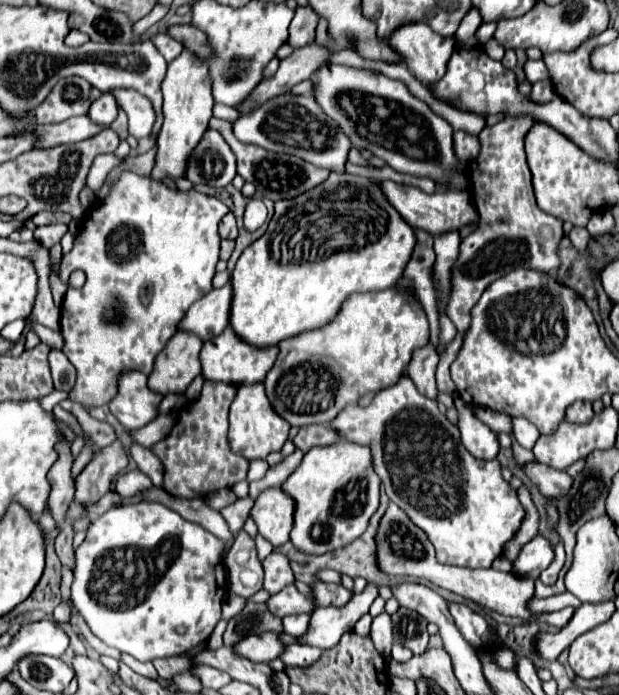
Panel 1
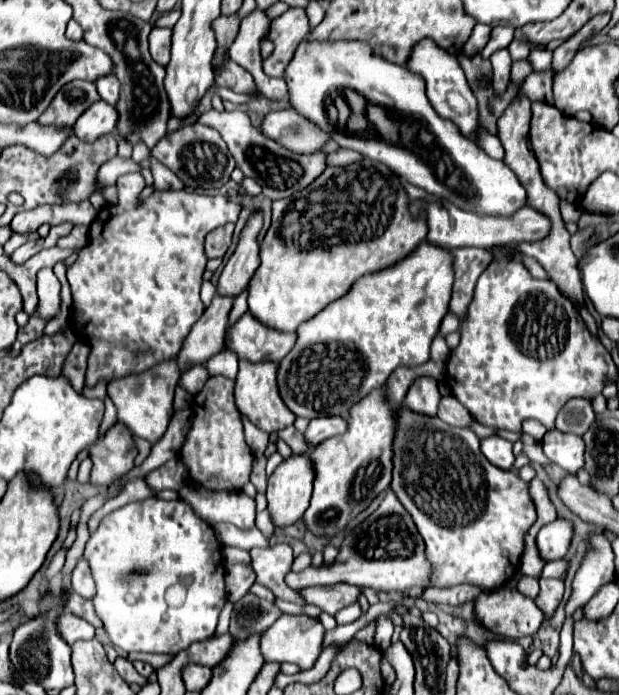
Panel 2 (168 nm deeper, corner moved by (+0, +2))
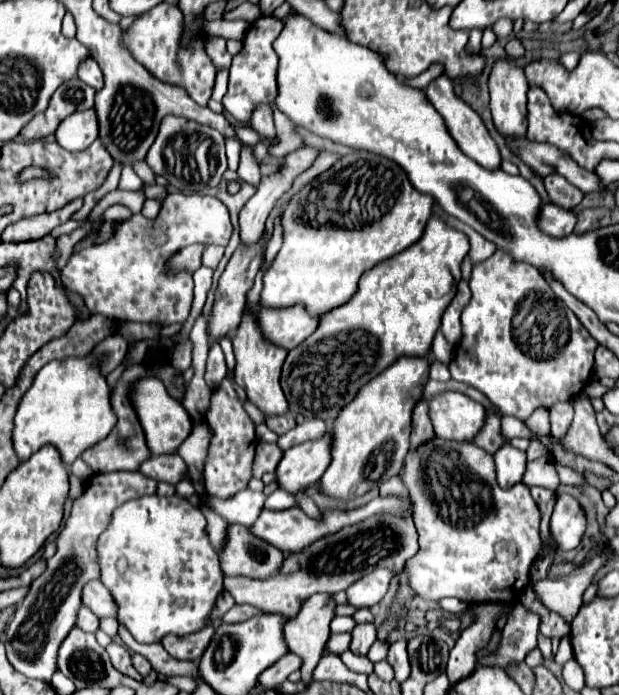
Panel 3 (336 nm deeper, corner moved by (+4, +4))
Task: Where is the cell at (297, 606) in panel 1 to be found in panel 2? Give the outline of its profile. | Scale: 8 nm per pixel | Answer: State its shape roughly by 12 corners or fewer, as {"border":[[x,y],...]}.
{"border":[[314,586],[300,594],[328,614],[358,602],[362,588]]}

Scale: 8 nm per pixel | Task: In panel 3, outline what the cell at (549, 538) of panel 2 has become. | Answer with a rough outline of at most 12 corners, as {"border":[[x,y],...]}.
{"border":[[560,494],[550,518],[558,550],[576,548],[586,528],[584,510]]}

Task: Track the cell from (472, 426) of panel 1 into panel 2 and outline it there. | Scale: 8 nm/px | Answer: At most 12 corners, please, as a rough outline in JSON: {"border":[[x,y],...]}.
{"border":[[490,436],[482,452],[490,464],[514,470],[512,442]]}

